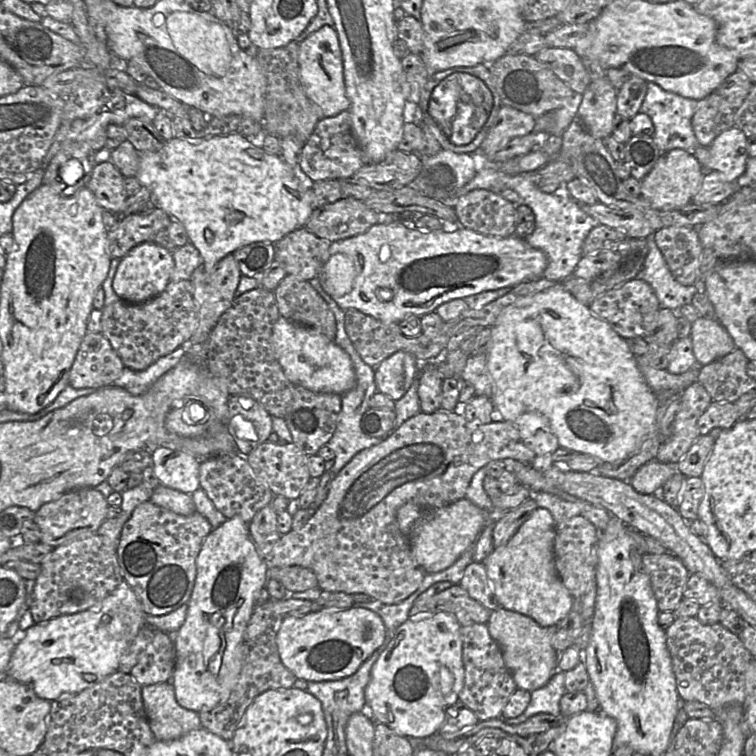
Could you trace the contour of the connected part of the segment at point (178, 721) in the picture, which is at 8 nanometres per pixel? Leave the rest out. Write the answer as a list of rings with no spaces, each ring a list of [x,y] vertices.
[[[171,682],[142,686],[141,696],[156,740],[178,739],[202,727],[199,713],[187,710],[177,703]]]

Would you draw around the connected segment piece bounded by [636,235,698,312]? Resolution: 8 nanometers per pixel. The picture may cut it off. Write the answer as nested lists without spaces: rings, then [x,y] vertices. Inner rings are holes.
[[[652,235],[646,238],[648,253],[644,265],[636,278],[646,281],[654,290],[661,308],[677,312],[682,306],[691,304],[698,289],[696,286],[684,286],[677,282],[657,247]]]

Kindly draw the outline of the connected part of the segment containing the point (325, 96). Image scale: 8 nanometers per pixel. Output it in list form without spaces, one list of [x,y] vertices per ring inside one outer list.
[[[324,25],[299,45],[299,75],[306,96],[316,104],[323,117],[333,117],[349,110],[344,83],[343,58],[334,27]]]

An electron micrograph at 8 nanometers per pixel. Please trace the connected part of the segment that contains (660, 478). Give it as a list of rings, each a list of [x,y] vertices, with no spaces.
[[[653,459],[638,468],[628,482],[638,493],[654,494],[677,472],[677,463],[662,463]]]

